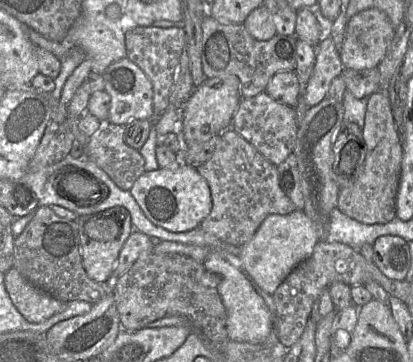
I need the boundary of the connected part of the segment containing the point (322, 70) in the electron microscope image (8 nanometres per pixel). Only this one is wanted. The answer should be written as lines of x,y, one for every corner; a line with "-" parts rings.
331,38
317,46
316,62
308,83
302,88
302,100
308,107
319,104
326,98
333,79
345,70
340,52

